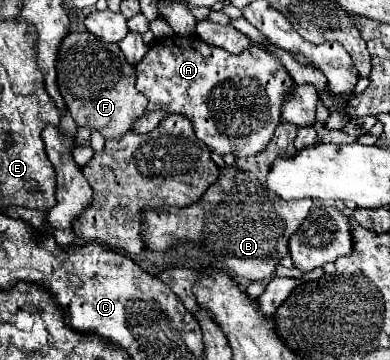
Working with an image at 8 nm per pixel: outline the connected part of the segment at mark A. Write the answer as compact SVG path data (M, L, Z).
M197 36L155 38L135 72L137 90L149 98L149 104L131 130L147 134L157 128L163 116L181 114L189 118L195 136L219 156L261 152L281 122L281 106L293 84L285 66L269 50L247 46L235 56Z

